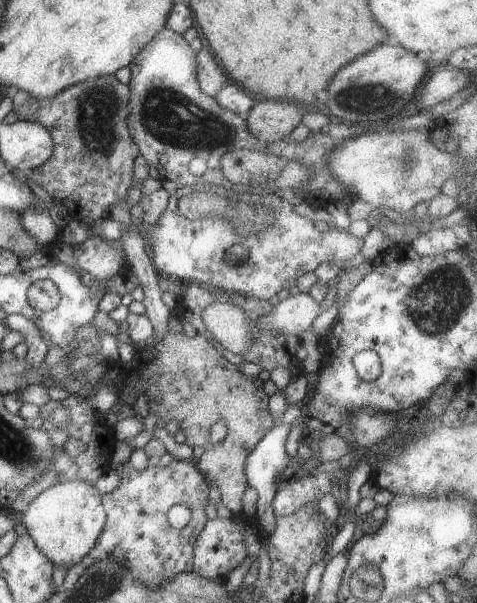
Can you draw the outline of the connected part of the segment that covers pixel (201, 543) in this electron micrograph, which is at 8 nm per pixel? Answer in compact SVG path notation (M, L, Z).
M237 516L207 520L203 531L195 542L192 573L213 581L225 581L234 568L237 568L248 556L244 542L244 531L245 522L241 518L237 518Z

